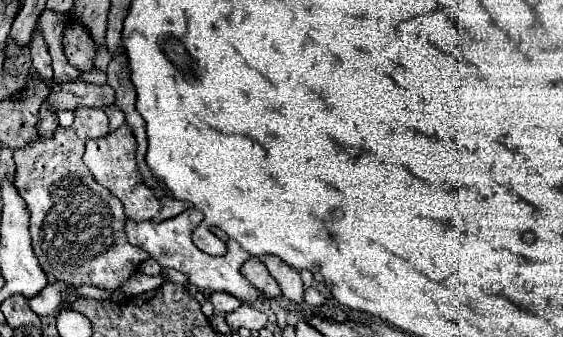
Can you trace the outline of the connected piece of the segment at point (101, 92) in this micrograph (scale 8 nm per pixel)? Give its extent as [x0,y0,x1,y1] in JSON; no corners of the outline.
[48,81,116,109]

